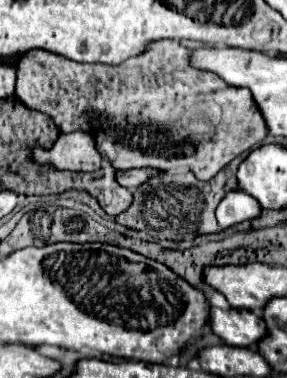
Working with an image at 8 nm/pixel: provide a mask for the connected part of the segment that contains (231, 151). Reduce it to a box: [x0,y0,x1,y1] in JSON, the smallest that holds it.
[16,41,268,181]

